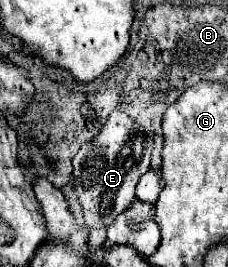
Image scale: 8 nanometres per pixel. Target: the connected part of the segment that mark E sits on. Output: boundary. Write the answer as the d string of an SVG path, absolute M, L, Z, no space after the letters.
M113 111L97 137L81 145L79 153L73 157L73 189L83 207L87 227L109 227L119 213L129 209L139 177L149 171L151 141L153 139L123 111Z

